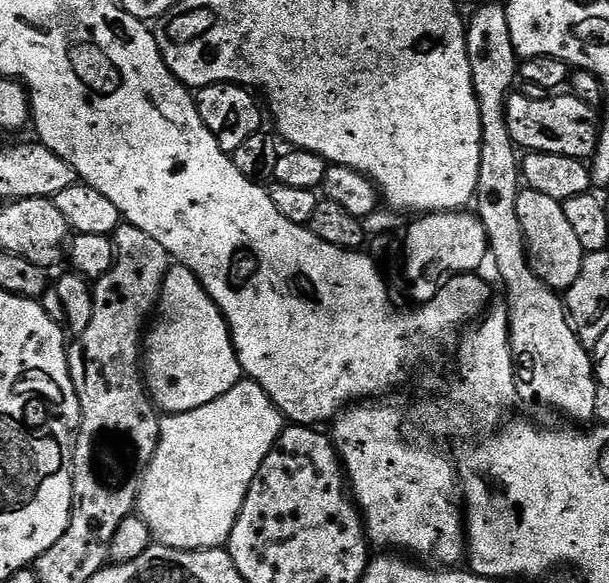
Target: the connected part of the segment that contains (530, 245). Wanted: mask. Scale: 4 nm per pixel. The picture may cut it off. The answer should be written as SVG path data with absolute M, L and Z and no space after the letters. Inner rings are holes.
M525 189L521 192L517 208L525 234L525 249L529 252L529 264L533 267L534 273L554 291L558 293L568 291L575 277L579 277L579 269L583 269L587 253L583 245L579 245L579 237L567 221L563 204L543 193Z

